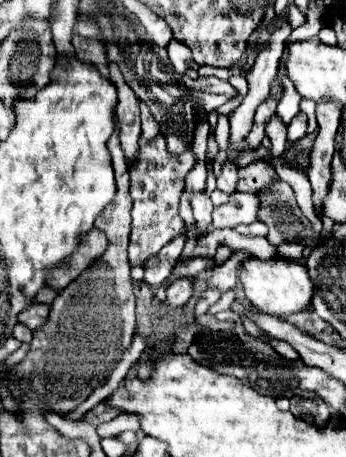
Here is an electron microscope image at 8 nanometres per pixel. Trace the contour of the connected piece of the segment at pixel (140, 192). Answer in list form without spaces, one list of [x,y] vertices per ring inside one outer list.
[[[159,132],[153,140],[149,140],[151,152],[141,154],[131,164],[131,198],[133,198],[133,224],[131,224],[131,244],[129,244],[129,264],[131,266],[145,266],[145,262],[159,254],[159,250],[173,240],[175,236],[183,234],[183,220],[177,214],[179,194],[183,190],[183,182],[187,172],[195,166],[197,158],[191,148],[179,156],[171,156],[167,152],[167,144],[163,134]]]

